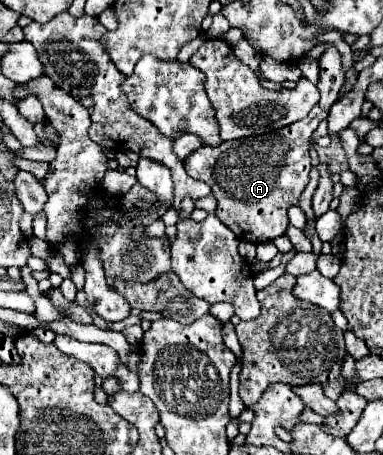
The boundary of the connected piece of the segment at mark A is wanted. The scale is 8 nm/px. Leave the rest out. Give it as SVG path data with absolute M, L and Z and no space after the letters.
M334 43L322 45L326 47L320 57L318 89L322 91L322 97L304 119L286 125L276 133L224 141L218 147L202 145L184 159L188 175L210 185L218 201L216 215L220 217L220 221L230 227L242 241L266 243L284 235L288 227L286 211L300 199L300 193L308 185L308 173L312 169L308 147L312 143L312 133L318 123L328 117L328 111L336 103L338 93L344 85L344 67L340 51Z

